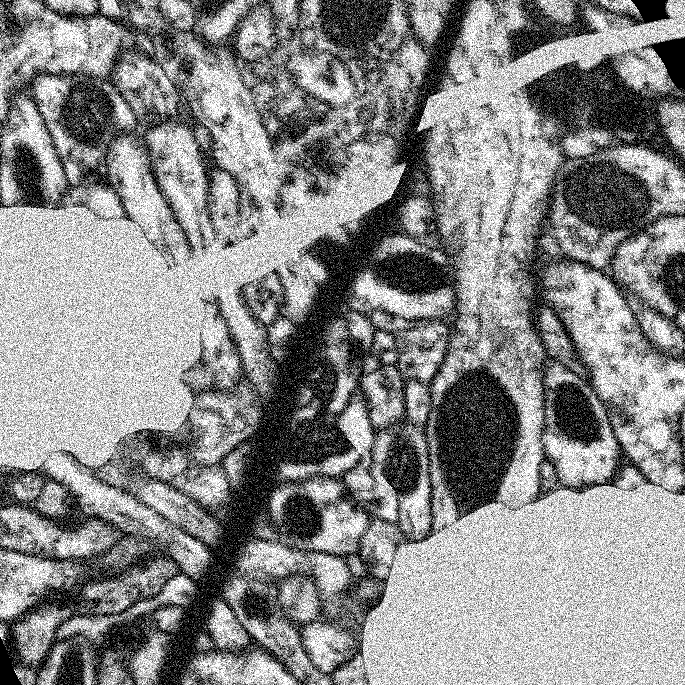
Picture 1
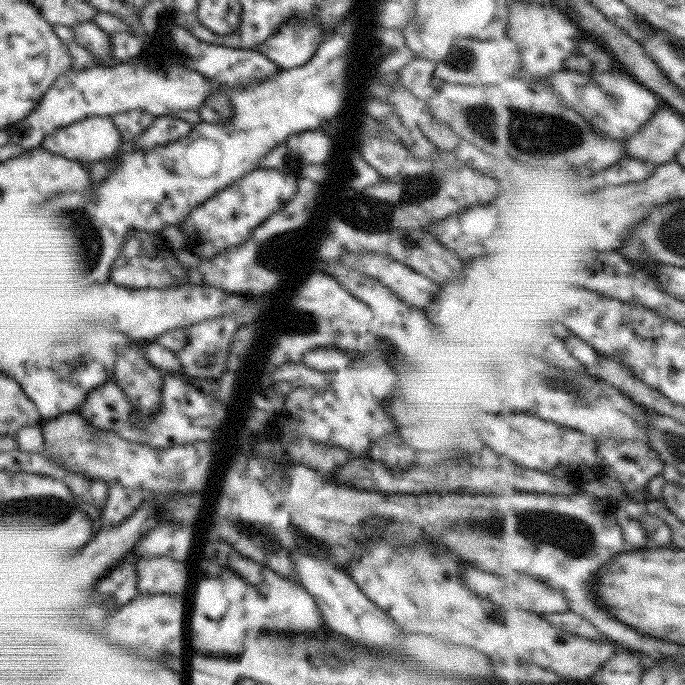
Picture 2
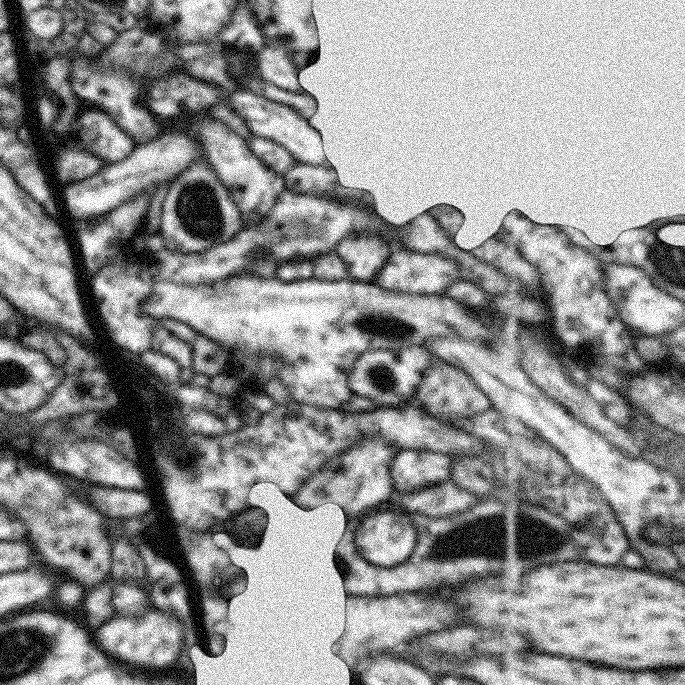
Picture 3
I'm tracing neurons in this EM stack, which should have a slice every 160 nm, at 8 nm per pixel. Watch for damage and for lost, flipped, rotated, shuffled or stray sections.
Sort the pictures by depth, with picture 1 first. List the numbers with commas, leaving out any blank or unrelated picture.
1, 3, 2

